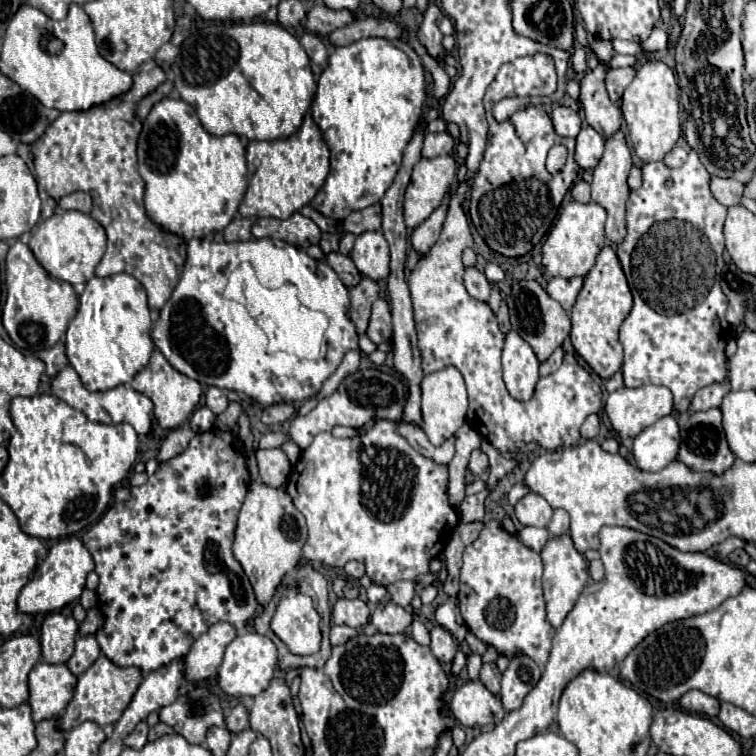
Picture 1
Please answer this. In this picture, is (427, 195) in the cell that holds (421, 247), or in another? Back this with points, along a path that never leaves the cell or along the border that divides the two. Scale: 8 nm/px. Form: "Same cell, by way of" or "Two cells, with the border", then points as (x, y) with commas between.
Two cells, with the border (413, 230), (421, 225), (423, 221), (426, 221), (431, 216), (431, 213), (441, 205), (444, 198), (448, 197)

